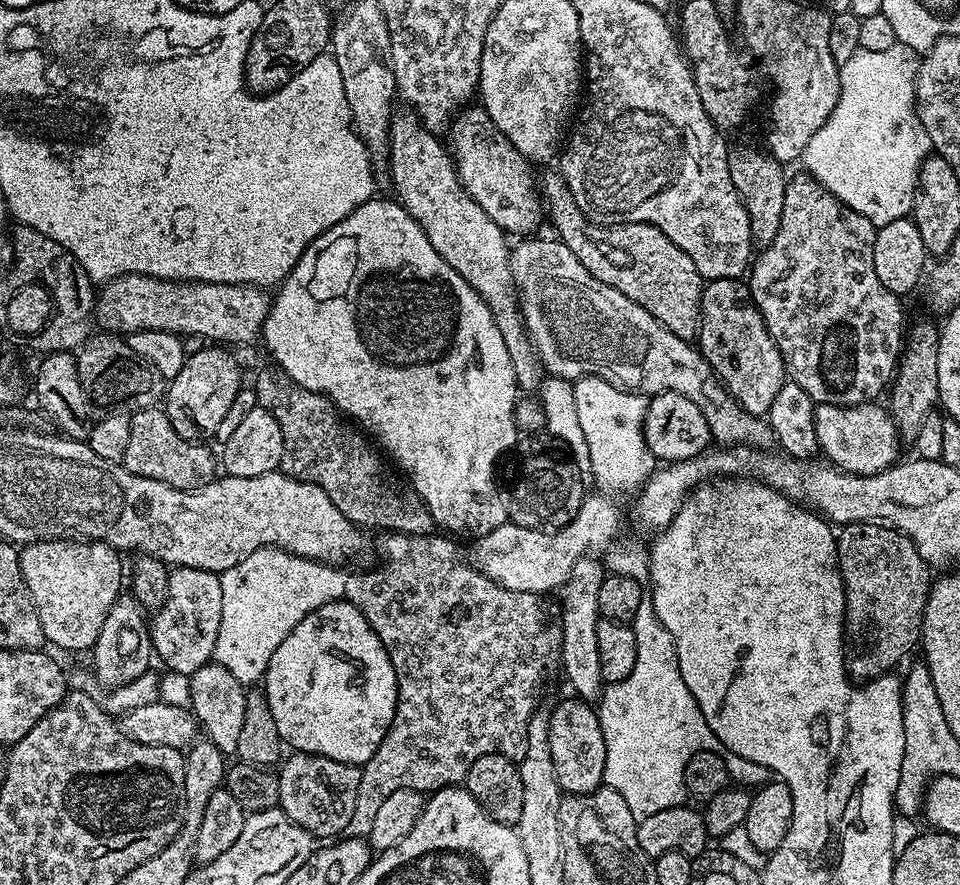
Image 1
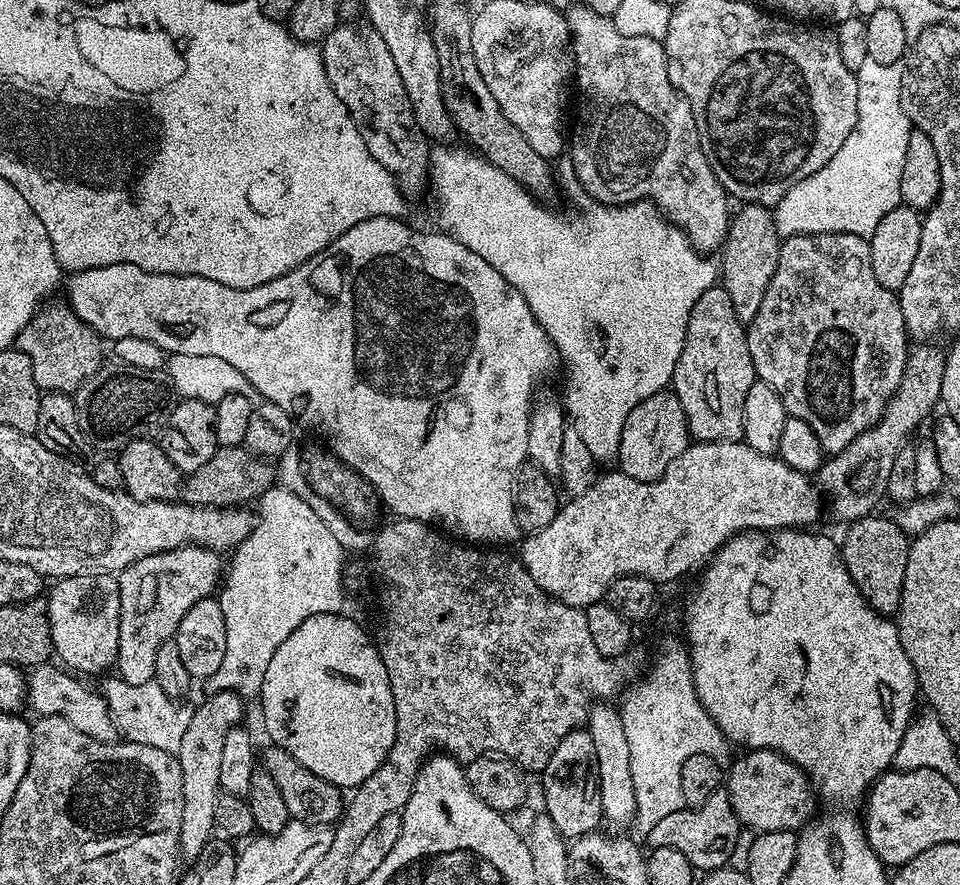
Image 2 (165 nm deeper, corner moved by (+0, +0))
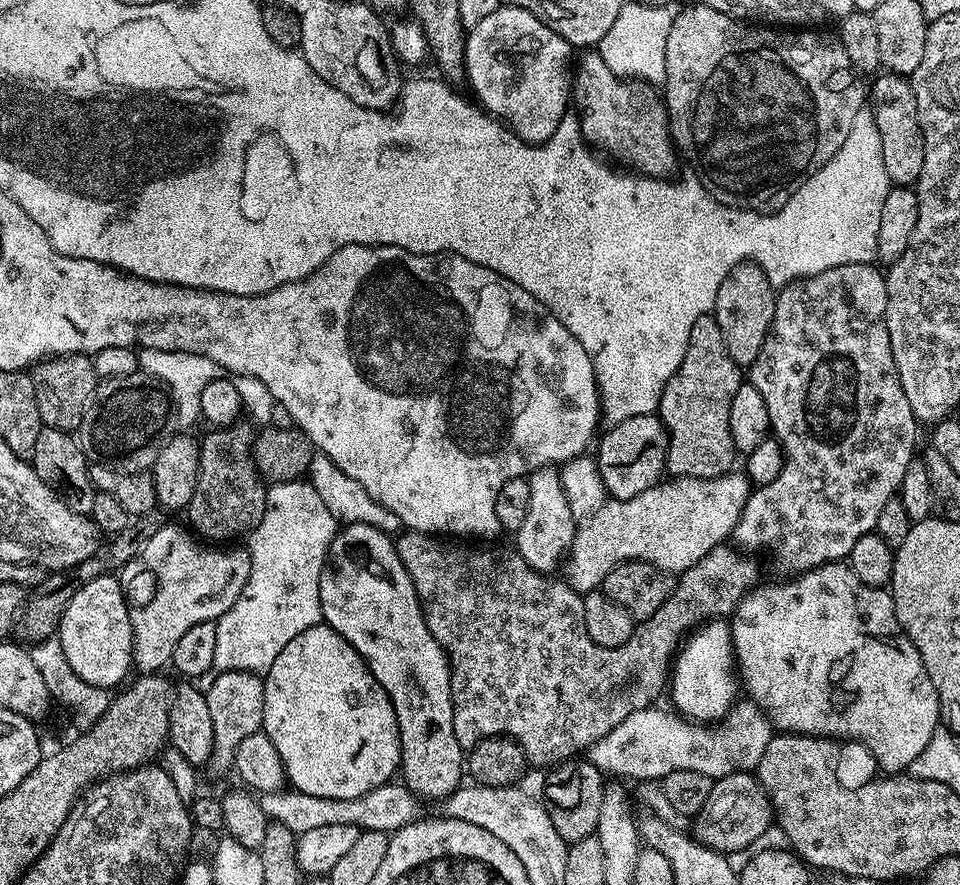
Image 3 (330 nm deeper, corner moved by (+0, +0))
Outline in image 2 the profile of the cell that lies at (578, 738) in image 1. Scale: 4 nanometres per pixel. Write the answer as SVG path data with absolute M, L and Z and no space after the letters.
M587 730L566 734L558 742L558 750L550 754L550 762L544 767L544 808L543 811L558 826L565 838L585 836L601 827L604 811L598 782L598 757L594 754L594 741Z

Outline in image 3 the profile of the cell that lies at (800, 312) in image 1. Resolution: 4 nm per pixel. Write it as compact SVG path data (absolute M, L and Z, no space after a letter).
M875 263L834 266L830 270L822 270L822 274L805 276L791 284L783 285L776 297L772 330L768 333L758 358L754 358L746 372L747 379L756 387L758 394L762 394L766 402L766 410L770 413L771 435L784 447L784 466L782 474L778 474L774 482L759 485L749 495L731 539L737 540L741 544L739 545L741 549L773 548L780 555L781 562L788 568L807 570L817 564L840 562L851 557L854 542L858 542L858 538L875 533L882 508L899 493L900 483L906 474L906 466L910 466L914 459L915 452L912 451L916 448L918 421L910 410L910 402L906 402L906 394L902 390L898 370L894 366L894 354L890 350L890 330L886 330L888 281L885 273L879 270L881 271Z

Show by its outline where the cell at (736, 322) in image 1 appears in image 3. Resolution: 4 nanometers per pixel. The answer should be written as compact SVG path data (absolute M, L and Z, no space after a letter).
M715 315L700 316L698 322L694 322L694 326L690 328L686 354L676 375L666 382L658 409L660 421L668 432L666 468L673 477L723 476L733 467L732 459L737 459L738 453L734 446L734 438L730 434L730 402L734 402L734 394L738 394L741 383L741 365L736 364L734 358L730 358L730 350L726 350L726 342L722 338L722 330L718 330Z

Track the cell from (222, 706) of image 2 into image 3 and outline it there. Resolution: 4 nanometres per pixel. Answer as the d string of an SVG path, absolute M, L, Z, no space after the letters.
M220 672L213 675L211 680L212 685L206 688L214 730L210 768L224 772L235 765L238 746L242 746L243 740L263 729L264 681L255 672Z

